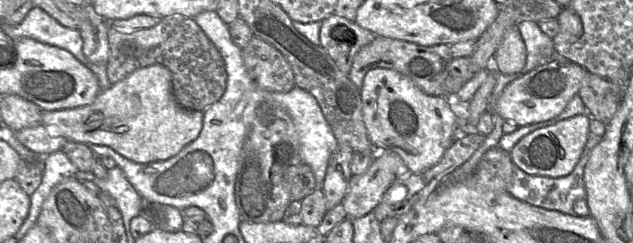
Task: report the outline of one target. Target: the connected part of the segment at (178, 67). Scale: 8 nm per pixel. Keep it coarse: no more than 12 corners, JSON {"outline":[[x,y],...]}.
{"outline":[[191,17],[129,33],[109,25],[111,85],[170,70],[184,109],[226,90],[222,55]]}

